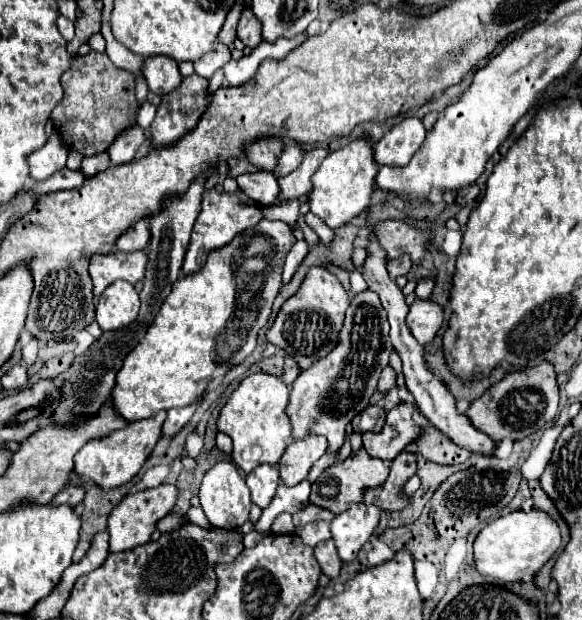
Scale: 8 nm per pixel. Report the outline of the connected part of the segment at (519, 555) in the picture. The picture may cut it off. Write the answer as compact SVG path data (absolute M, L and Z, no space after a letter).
M516 510L498 520L486 524L474 540L474 562L482 576L494 578L500 584L518 582L522 576L534 576L560 548L560 528L558 524L540 510Z

